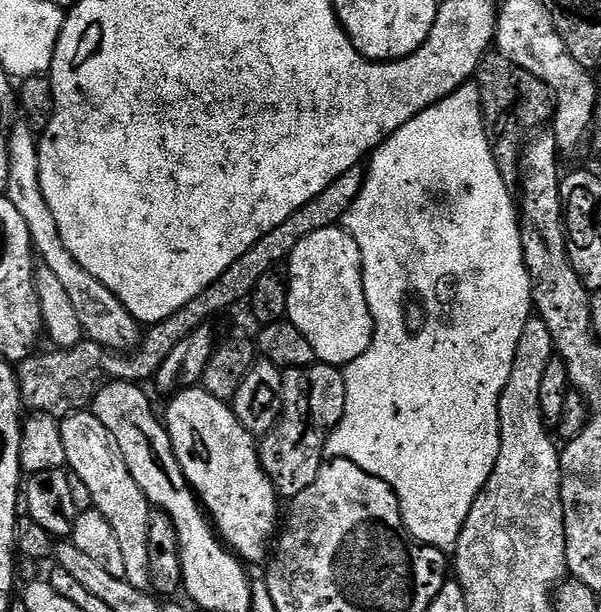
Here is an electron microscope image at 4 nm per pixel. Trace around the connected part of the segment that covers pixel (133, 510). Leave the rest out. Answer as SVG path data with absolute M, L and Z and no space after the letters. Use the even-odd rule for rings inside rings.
M93 412L70 413L63 418L60 430L69 470L74 471L77 482L89 491L93 508L99 510L100 514L112 524L116 541L122 548L122 559L126 562L126 580L136 589L147 590L148 584L151 586L154 581L150 572L152 555L149 549L151 505L142 495L118 449L111 443L106 427Z

